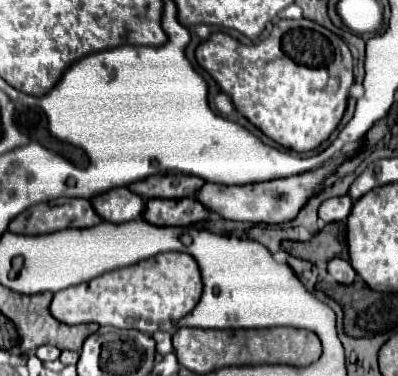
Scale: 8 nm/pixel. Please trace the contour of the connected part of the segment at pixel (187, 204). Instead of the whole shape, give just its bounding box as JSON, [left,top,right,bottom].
[144,198,208,226]

